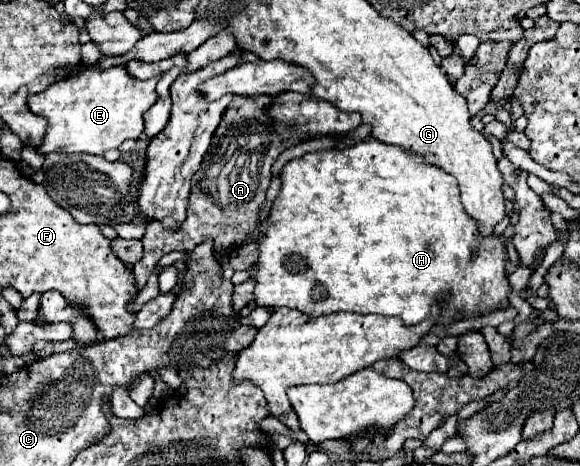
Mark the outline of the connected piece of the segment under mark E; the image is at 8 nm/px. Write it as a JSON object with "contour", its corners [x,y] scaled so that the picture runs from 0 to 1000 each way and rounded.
{"contour":[[[164,142],[143,146],[136,159],[84,185],[81,193],[57,202],[47,210],[47,227],[53,240],[81,253],[81,279],[74,305],[64,326],[147,326],[174,335],[181,322],[205,318],[209,305],[229,296],[236,300],[247,283],[243,249],[271,219],[271,185],[274,167],[260,172],[233,172],[219,159],[212,142],[167,150]]]}

